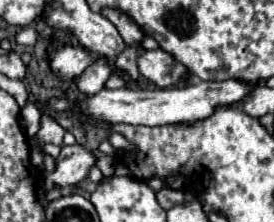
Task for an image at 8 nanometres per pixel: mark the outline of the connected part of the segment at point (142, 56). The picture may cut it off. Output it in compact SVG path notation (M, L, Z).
M143 46L137 48L137 66L139 72L149 78L151 82L155 82L159 88L167 88L171 84L181 82L183 78L189 82L189 72L187 68L177 62L173 56L169 56L167 52L163 52L161 48L149 52Z

